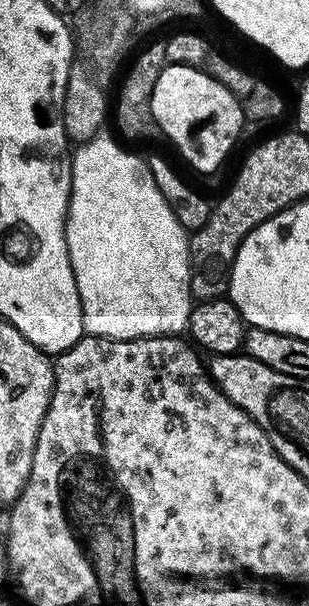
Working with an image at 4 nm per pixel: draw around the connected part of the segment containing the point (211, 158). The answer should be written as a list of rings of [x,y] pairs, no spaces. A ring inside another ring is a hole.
[[[167,64],[160,74],[152,90],[152,114],[158,123],[158,132],[166,135],[177,151],[186,152],[186,156],[198,165],[201,174],[214,172],[225,162],[226,155],[233,150],[234,143],[242,132],[242,124],[244,125],[242,105],[238,103],[238,97],[233,96],[225,86],[208,74],[183,64]]]

